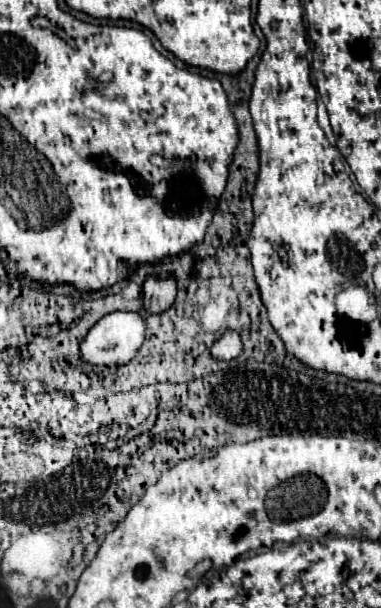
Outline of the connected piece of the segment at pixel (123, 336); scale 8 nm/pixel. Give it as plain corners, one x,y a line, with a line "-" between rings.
114,311
106,317
102,317
86,335
86,339
80,345
82,359
94,365
122,365
128,363
146,337
146,313
134,313
134,311

